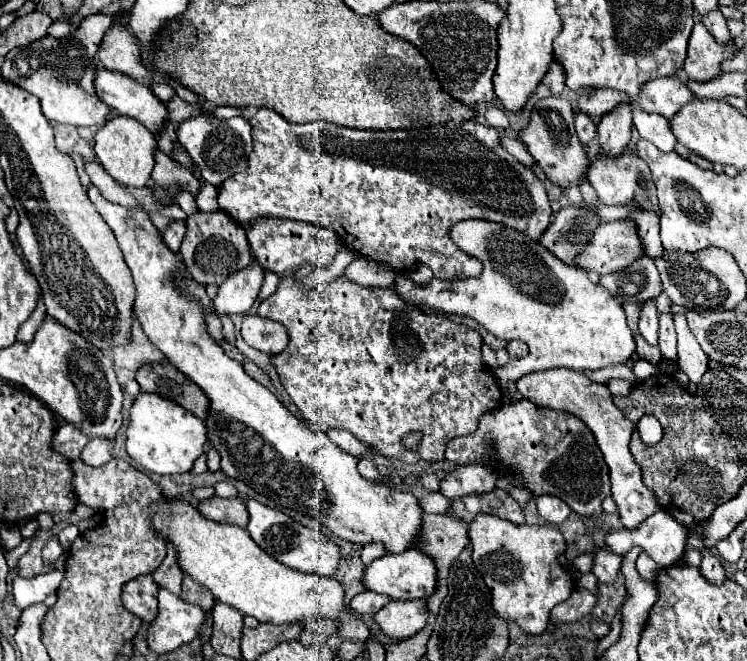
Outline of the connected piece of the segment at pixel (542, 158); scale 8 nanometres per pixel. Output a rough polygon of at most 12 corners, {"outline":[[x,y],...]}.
{"outline":[[538,100],[520,140],[558,186],[576,186],[588,156],[570,102]]}

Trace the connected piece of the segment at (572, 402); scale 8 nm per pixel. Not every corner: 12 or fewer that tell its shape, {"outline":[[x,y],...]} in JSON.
{"outline":[[568,368],[532,372],[518,390],[580,418],[610,468],[624,528],[660,510],[628,448],[634,424],[604,384]]}

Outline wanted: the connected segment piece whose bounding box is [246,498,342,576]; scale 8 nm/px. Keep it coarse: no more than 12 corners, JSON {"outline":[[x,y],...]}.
{"outline":[[246,502],[252,540],[298,572],[330,576],[340,546],[280,510]]}

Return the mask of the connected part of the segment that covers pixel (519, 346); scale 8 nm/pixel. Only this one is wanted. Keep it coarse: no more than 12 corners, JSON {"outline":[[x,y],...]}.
{"outline":[[520,340],[508,342],[510,358],[526,358],[528,346]]}

